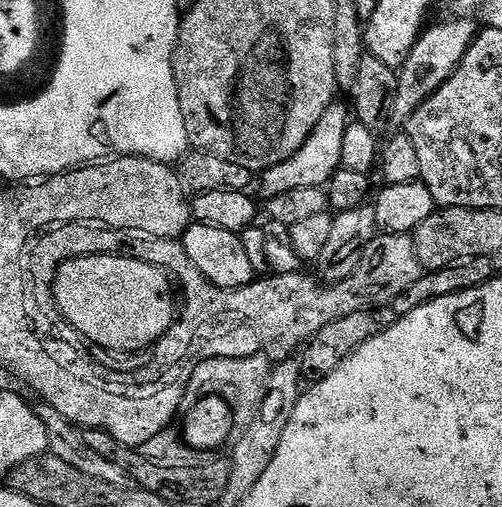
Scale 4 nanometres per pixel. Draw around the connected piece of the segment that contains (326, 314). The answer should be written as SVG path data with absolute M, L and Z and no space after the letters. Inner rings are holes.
M53 224L43 229L28 248L32 251L32 276L37 276L41 282L52 282L59 265L68 259L86 255L128 256L165 270L176 268L178 275L185 275L182 296L192 296L192 312L196 312L196 308L200 308L200 314L212 312L212 304L215 303L216 308L230 307L238 310L240 315L248 316L256 324L261 340L260 352L273 362L293 359L298 350L303 349L312 336L329 322L336 322L338 318L354 314L357 310L391 305L402 293L410 290L422 274L415 239L411 235L398 234L377 234L364 249L358 266L345 280L321 282L315 275L304 276L303 271L281 276L268 274L241 288L230 288L230 296L222 296L221 292L214 294L213 285L204 284L207 278L201 279L198 269L189 267L187 254L178 250L175 243L128 238L124 226L120 226L117 232L107 232L104 225L99 224Z

